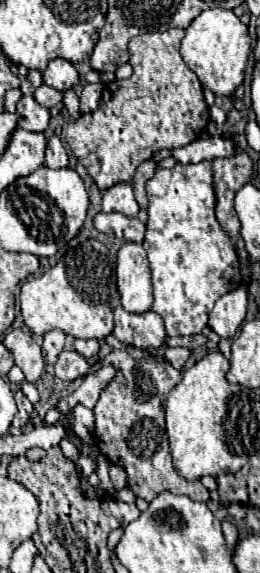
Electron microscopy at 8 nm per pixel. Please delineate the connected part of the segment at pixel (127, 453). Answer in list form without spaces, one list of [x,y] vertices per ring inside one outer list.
[[[127,348],[127,350],[115,350],[113,354],[115,364],[119,366],[119,374],[113,378],[113,382],[101,392],[101,398],[97,406],[93,408],[95,412],[95,440],[99,450],[111,460],[115,466],[123,466],[127,472],[127,484],[133,490],[135,496],[151,502],[157,494],[163,490],[169,490],[171,494],[183,494],[189,496],[197,502],[207,502],[209,492],[199,480],[185,480],[177,474],[171,454],[169,454],[169,442],[165,434],[165,410],[163,410],[163,400],[171,388],[175,388],[181,382],[181,372],[175,370],[169,362],[163,360],[163,354],[151,354],[145,350],[137,348]]]

